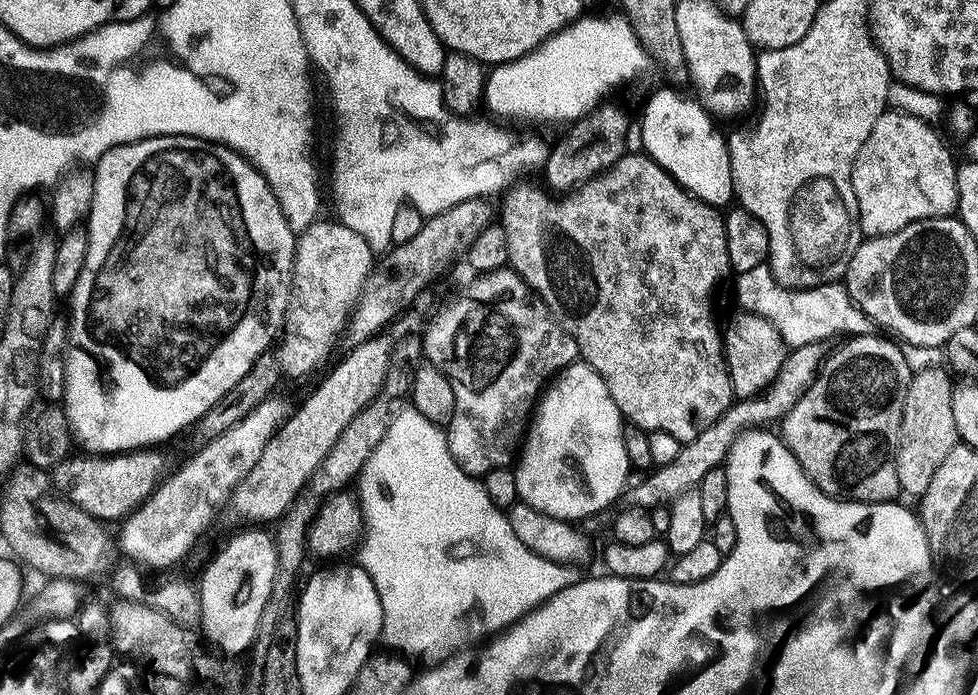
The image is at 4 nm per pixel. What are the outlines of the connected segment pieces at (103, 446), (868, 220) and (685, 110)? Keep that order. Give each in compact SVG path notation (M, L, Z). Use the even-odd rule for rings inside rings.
M155 136L152 140L142 140L139 144L124 144L121 148L110 150L105 156L100 157L94 168L94 177L96 189L94 190L93 208L91 217L86 224L88 229L88 257L85 258L85 268L82 270L81 276L78 278L70 297L70 303L72 304L70 306L71 312L68 312L70 321L68 326L69 340L67 360L65 362L65 396L62 401L62 407L68 416L69 426L75 443L79 447L81 444L84 447L83 451L85 453L93 456L119 456L126 452L143 452L145 450L159 449L161 446L164 446L160 444L174 439L179 432L184 432L187 428L195 429L203 416L210 410L214 410L214 406L218 406L218 402L222 402L222 398L226 398L226 394L230 394L230 390L234 390L234 386L238 386L238 382L242 382L242 378L246 378L246 374L250 374L250 370L256 365L258 358L265 356L271 349L268 347L272 343L272 347L277 343L278 337L281 335L287 321L288 297L292 294L292 263L295 260L298 236L297 233L292 231L292 227L288 225L284 211L278 206L278 198L272 193L272 187L268 185L266 178L254 165L249 164L238 153L231 152L229 148L221 148L219 144L207 144L204 140L199 140L193 136Z
M893 111L881 118L878 126L874 126L874 134L870 134L866 146L862 146L862 154L858 154L852 171L852 185L860 211L860 230L865 237L898 234L898 230L906 230L906 226L923 220L943 220L959 209L958 164L952 161L951 150L936 131L931 124L923 124L918 118Z
M672 88L658 91L648 102L642 118L643 151L656 164L662 166L693 197L720 210L733 203L733 164L730 162L727 137L716 128L715 119L699 101L688 100Z

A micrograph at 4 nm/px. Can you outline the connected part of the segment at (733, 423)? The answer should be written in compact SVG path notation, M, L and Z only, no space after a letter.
M814 343L793 349L771 388L759 396L733 403L731 410L714 426L704 431L694 442L683 445L681 453L672 464L668 467L657 467L636 488L635 486L629 487L624 495L625 505L657 510L656 508L660 506L671 505L672 501L678 499L682 494L699 487L710 472L723 467L737 438L742 433L770 426L772 422L779 423L793 412L795 406L798 406L798 402L805 396L806 390L816 380L821 366L826 361L828 350L825 349L827 347L823 343Z

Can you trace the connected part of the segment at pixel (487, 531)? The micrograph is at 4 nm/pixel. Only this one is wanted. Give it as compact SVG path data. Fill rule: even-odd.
M407 407L405 411L395 419L394 426L390 432L383 438L382 444L374 450L374 454L369 458L363 472L358 477L358 499L360 509L364 511L364 534L362 543L359 545L360 552L359 567L364 568L370 574L374 586L378 586L378 594L382 598L382 610L384 611L384 630L382 633L383 643L389 644L393 653L399 654L405 658L412 656L424 656L428 666L440 666L447 661L455 660L457 656L491 641L493 638L505 633L523 618L529 616L536 608L540 608L550 598L562 594L572 584L577 583L577 569L567 564L550 562L522 546L521 540L514 534L509 517L505 509L500 509L492 501L492 496L483 488L481 481L477 477L466 474L458 462L454 462L454 454L450 454L448 437L445 429L434 426L418 414L414 407Z

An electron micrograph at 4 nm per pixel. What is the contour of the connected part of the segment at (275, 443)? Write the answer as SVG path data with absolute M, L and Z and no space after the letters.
M379 334L353 347L349 356L317 386L316 393L289 415L262 458L258 458L258 466L232 492L230 509L238 519L245 520L248 526L272 526L287 516L305 495L315 472L326 462L343 432L382 392L393 349L394 340L388 334Z

